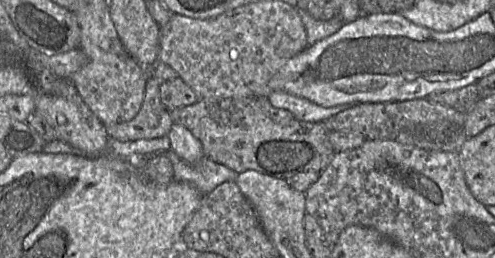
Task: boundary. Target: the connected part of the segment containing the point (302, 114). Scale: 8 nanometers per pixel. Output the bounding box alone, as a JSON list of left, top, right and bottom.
[269,92,355,122]

